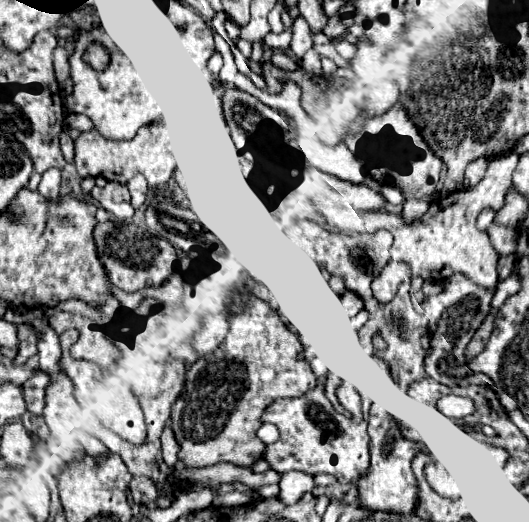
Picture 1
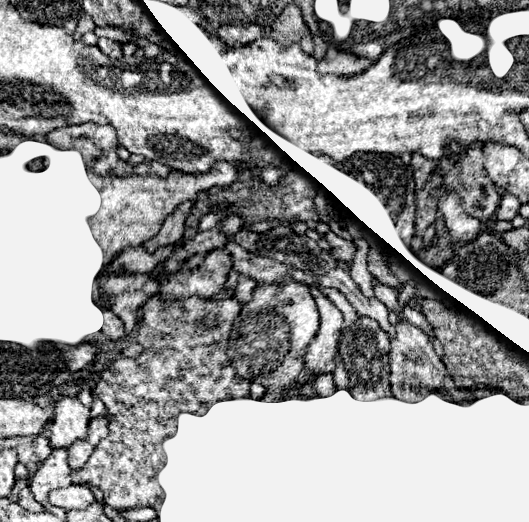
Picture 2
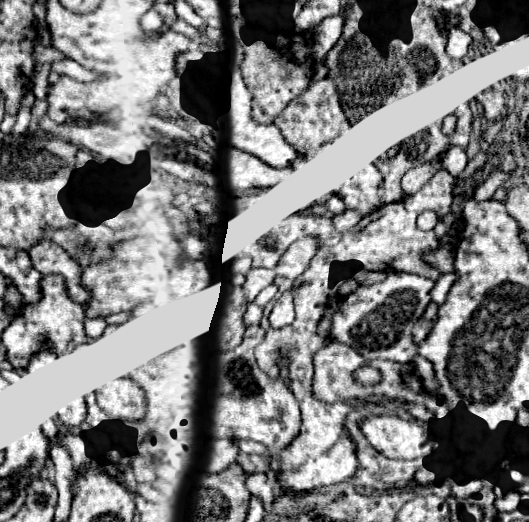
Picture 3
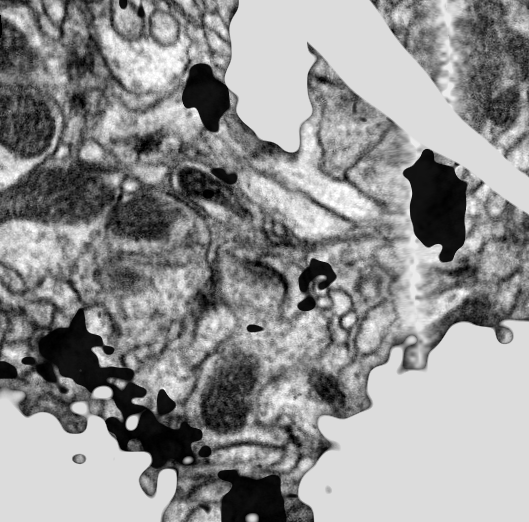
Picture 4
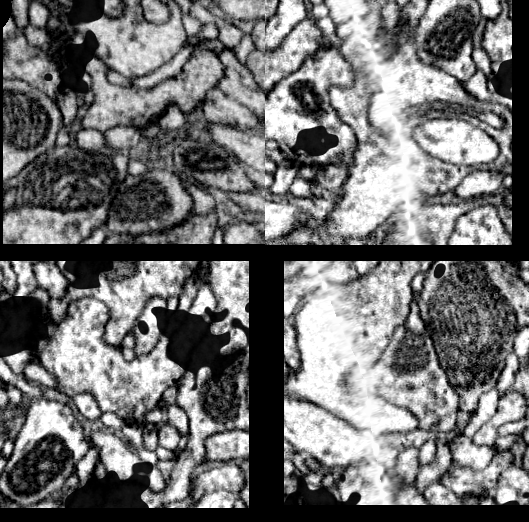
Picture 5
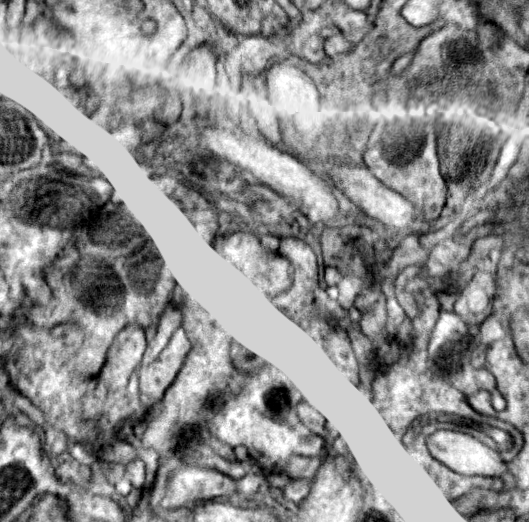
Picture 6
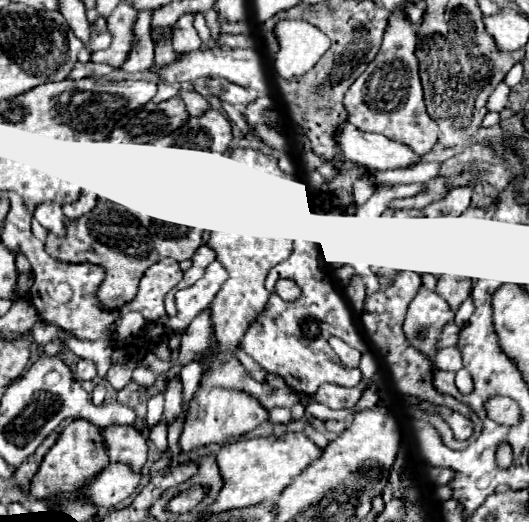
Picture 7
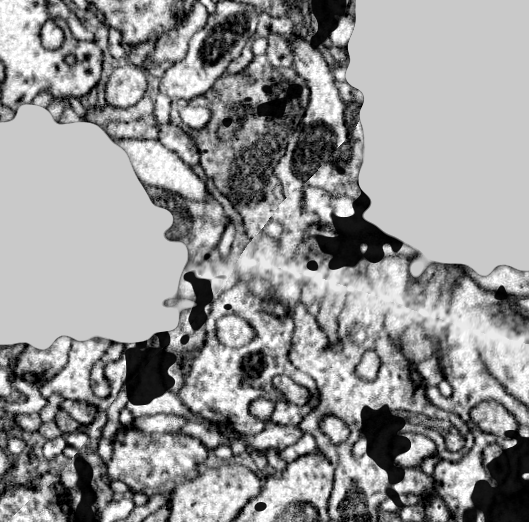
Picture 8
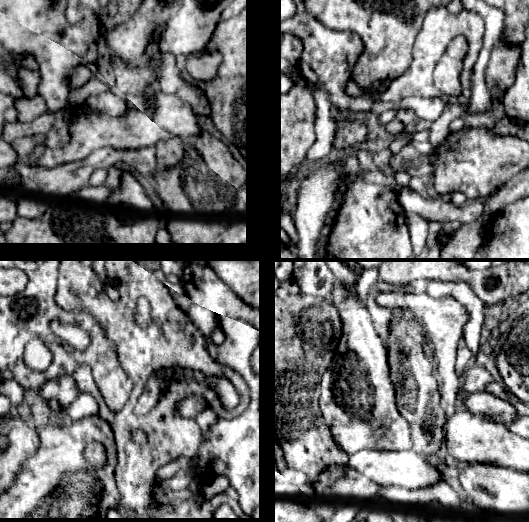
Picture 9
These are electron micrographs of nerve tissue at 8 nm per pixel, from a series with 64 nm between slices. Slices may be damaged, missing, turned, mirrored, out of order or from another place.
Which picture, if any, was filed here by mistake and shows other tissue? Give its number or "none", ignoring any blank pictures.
2

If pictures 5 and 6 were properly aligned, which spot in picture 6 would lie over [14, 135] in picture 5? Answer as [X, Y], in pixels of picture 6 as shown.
[0, 150]

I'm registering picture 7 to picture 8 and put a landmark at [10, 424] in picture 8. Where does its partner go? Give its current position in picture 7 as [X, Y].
[77, 353]

